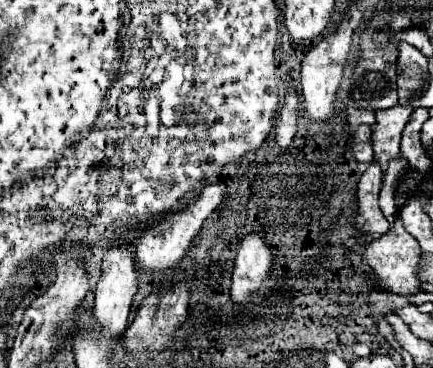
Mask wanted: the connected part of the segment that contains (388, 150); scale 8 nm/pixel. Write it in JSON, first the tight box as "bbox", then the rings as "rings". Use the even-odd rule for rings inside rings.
{"bbox":[370,102,416,174],"rings":[[[408,102],[408,104],[394,104],[394,108],[388,110],[376,110],[376,122],[372,126],[370,142],[374,148],[374,162],[382,166],[382,174],[386,174],[390,160],[402,158],[400,136],[414,108],[416,104]]]}

